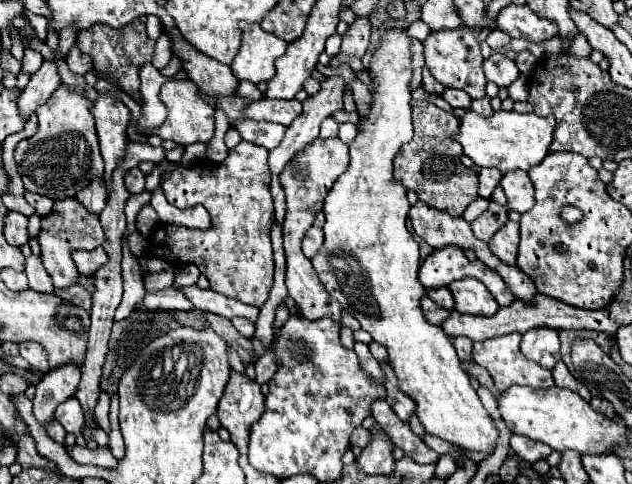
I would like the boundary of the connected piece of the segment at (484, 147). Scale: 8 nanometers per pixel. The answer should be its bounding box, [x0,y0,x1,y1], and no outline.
[456,108,554,174]

